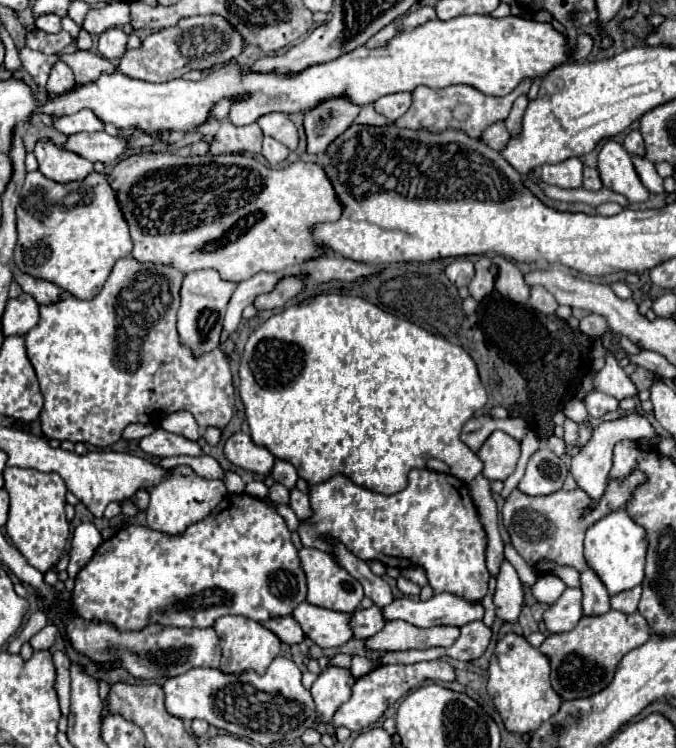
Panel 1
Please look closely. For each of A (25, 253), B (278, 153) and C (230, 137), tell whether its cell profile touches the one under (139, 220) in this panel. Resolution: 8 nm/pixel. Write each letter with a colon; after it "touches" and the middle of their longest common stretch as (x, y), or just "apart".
A: touches (122, 211)
B: touches (268, 164)
C: touches (231, 153)

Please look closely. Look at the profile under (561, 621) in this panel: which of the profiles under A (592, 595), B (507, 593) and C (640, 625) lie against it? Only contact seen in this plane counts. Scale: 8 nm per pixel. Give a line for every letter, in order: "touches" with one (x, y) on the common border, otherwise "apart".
A: touches (582, 600)
B: apart
C: touches (569, 630)

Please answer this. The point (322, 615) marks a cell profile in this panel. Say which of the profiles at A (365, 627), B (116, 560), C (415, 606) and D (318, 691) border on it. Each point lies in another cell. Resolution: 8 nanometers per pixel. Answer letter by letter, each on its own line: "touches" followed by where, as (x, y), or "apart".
A: touches (352, 626)
B: touches (298, 606)
C: apart
D: apart

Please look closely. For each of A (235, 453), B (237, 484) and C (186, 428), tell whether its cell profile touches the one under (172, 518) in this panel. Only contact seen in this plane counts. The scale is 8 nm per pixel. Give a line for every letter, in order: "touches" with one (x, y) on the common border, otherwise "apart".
A: apart
B: touches (224, 485)
C: apart

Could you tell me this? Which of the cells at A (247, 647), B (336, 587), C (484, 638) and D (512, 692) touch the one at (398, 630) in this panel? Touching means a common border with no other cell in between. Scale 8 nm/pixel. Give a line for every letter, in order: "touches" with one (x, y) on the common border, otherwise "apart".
A: apart
B: apart
C: touches (452, 644)
D: apart

